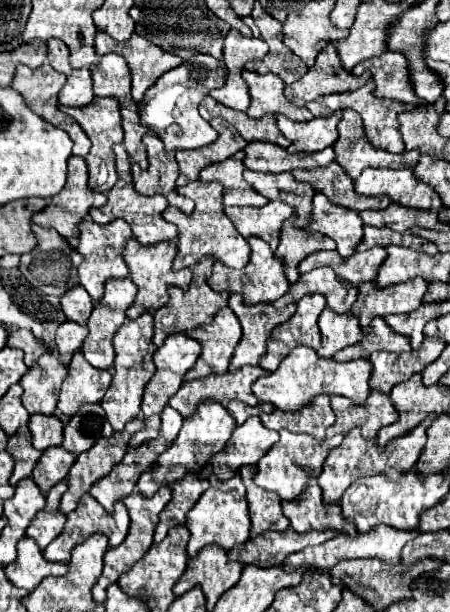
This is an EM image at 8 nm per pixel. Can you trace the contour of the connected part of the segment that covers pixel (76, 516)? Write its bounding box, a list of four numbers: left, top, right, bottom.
[44,493,130,563]

